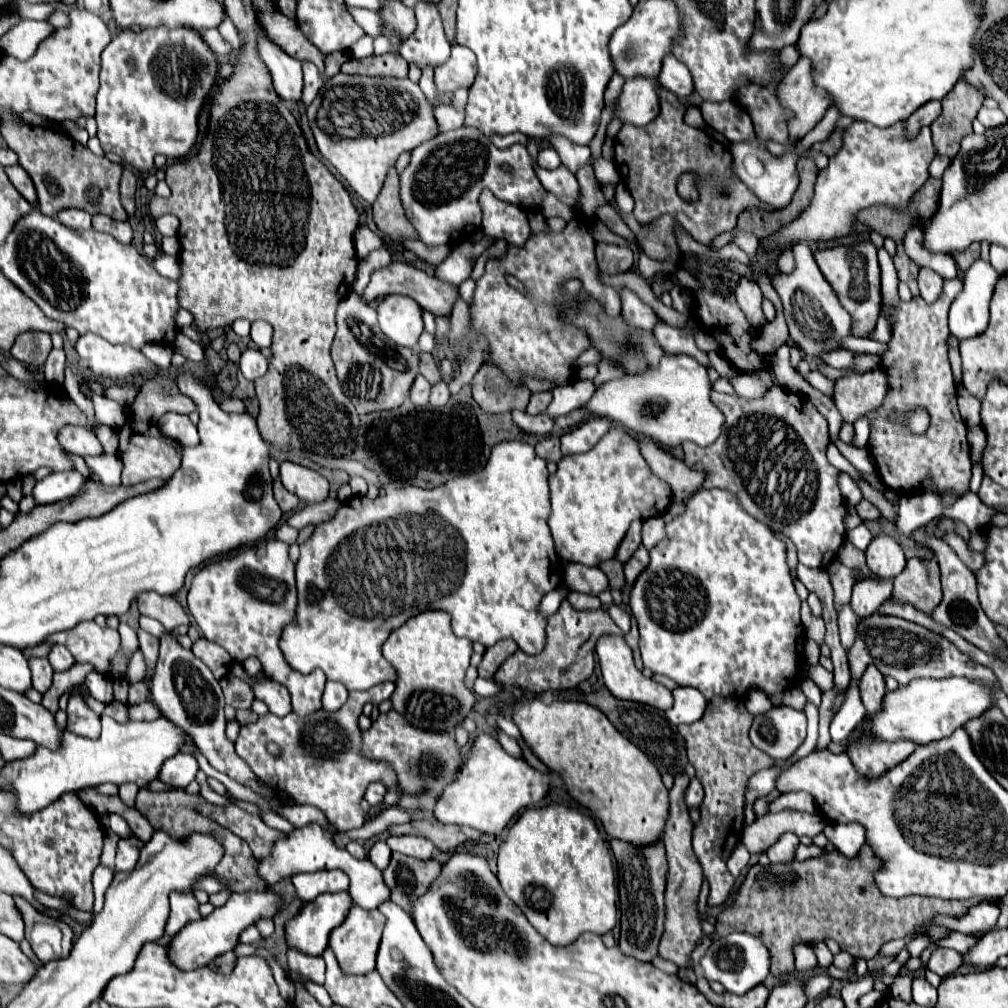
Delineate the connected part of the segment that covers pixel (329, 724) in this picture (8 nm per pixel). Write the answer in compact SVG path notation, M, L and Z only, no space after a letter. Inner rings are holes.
M382 682L366 692L350 692L346 704L336 712L318 710L306 718L294 716L294 712L284 718L268 714L264 718L258 718L254 724L240 726L234 748L266 786L292 796L296 804L310 804L320 808L322 812L326 812L326 816L330 816L330 822L338 832L360 828L366 822L360 810L366 786L370 782L382 782L386 788L392 788L396 784L396 774L390 764L366 760L360 756L362 740L358 716L362 714L362 706L366 702L380 704L384 700L382 694L392 692L394 684ZM268 742L276 742L282 748L282 754L278 758L266 754Z

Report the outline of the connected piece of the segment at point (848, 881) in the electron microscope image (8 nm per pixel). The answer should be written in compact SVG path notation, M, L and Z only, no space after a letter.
M862 846L862 850L854 858L846 858L838 850L832 850L832 852L824 852L820 858L810 858L810 860L794 862L794 864L770 864L768 868L762 868L760 864L756 864L748 870L748 876L744 884L740 886L734 904L718 916L716 934L712 938L716 940L718 936L728 936L732 932L754 932L754 936L762 938L766 948L770 948L770 972L774 976L784 976L784 974L794 972L792 948L800 942L814 942L814 940L820 942L824 938L834 938L854 958L872 958L880 952L882 944L894 938L904 938L912 934L918 926L922 926L922 922L930 926L928 936L932 938L948 936L950 934L948 930L932 924L930 920L936 914L948 914L948 916L960 918L968 912L970 906L982 902L978 898L966 900L966 902L938 900L938 898L926 898L926 896L886 898L880 894L874 882L874 872L878 868L880 868L880 860L866 846Z

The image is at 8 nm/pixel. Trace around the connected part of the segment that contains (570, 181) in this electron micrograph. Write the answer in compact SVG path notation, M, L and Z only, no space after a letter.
M536 166L536 174L538 174L538 180L542 182L542 186L548 192L556 194L570 208L574 208L574 204L578 204L580 188L578 188L576 176L566 166L558 166L556 170L542 170L540 166Z

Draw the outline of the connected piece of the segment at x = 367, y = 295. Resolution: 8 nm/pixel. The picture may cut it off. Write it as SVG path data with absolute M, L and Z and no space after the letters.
M392 262L386 268L376 270L372 274L370 284L362 292L362 300L374 302L374 300L378 300L382 296L388 296L388 294L404 294L404 296L410 296L412 300L418 302L418 306L422 310L428 310L434 316L450 316L456 300L460 298L456 286L452 286L452 284L448 284L444 280L438 280L436 276L432 276L432 274L428 274L428 272L412 266L408 262Z

